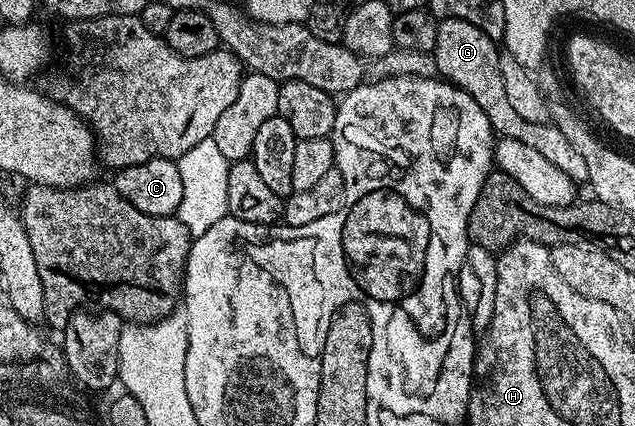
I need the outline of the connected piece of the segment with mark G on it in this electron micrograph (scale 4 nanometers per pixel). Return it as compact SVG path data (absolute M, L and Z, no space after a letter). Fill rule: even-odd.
M463 18L438 19L435 46L431 55L437 64L438 73L448 83L461 88L467 94L471 94L471 98L475 98L475 102L479 102L479 110L483 110L483 114L487 114L487 122L493 127L493 131L498 137L515 138L515 142L523 142L523 146L532 146L535 150L539 150L539 154L543 154L543 158L547 158L547 162L551 162L551 166L557 166L559 170L563 170L563 174L567 174L573 181L588 181L587 162L583 162L583 157L580 154L575 154L575 146L571 146L571 142L567 142L567 138L554 124L526 118L521 112L511 108L511 101L507 98L507 90L503 90L503 74L499 70L501 52L498 41L483 34L483 30L479 30L479 26L471 26L471 22L463 22Z

